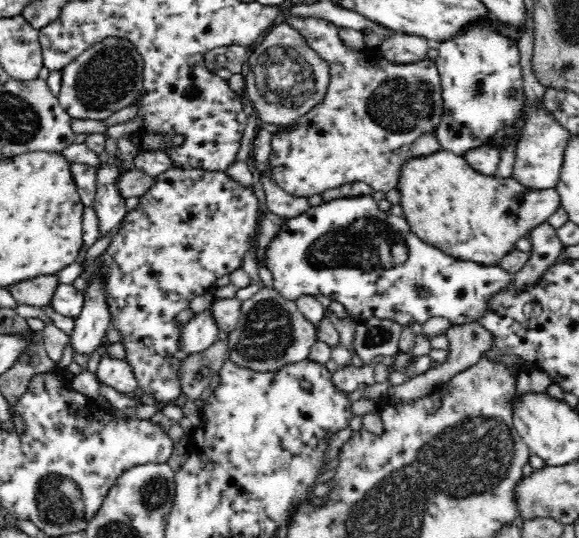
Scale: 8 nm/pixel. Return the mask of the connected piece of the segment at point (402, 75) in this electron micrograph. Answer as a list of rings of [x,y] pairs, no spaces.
[[[286,18],[287,23],[293,25],[297,28],[299,32],[305,35],[305,39],[309,41],[309,45],[314,51],[325,58],[329,62],[331,67],[331,80],[328,86],[327,94],[323,98],[321,104],[317,104],[311,112],[307,112],[305,116],[301,116],[297,120],[298,127],[294,131],[281,131],[280,133],[275,133],[272,136],[271,141],[271,152],[269,158],[269,168],[271,179],[277,183],[279,188],[282,188],[283,192],[289,193],[291,196],[296,196],[297,198],[311,198],[315,194],[323,194],[325,190],[329,188],[339,188],[343,184],[351,184],[353,182],[364,182],[367,186],[370,186],[373,191],[387,192],[391,188],[395,188],[397,184],[398,170],[400,169],[400,164],[407,158],[411,157],[410,148],[412,147],[413,141],[424,132],[431,132],[437,128],[439,121],[441,120],[442,113],[442,98],[441,98],[441,85],[439,80],[439,75],[437,72],[437,67],[435,66],[435,61],[426,59],[425,61],[409,64],[409,65],[397,65],[385,61],[383,54],[379,51],[379,46],[377,47],[366,47],[361,51],[347,51],[343,45],[339,42],[337,37],[336,24],[332,22],[327,22],[322,18]]]

